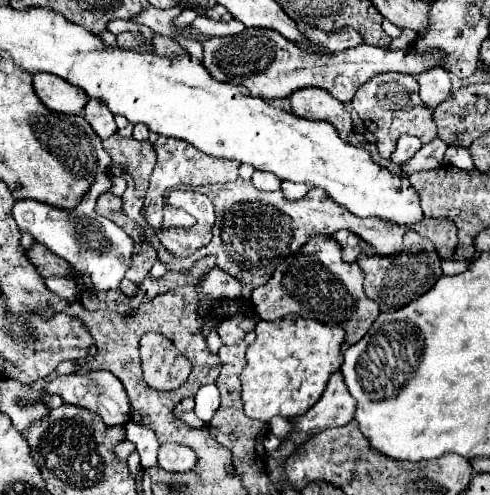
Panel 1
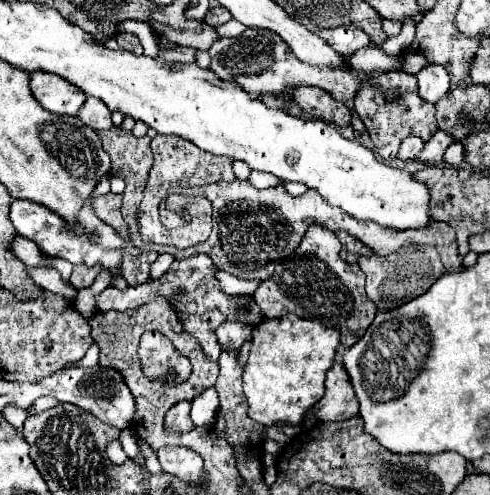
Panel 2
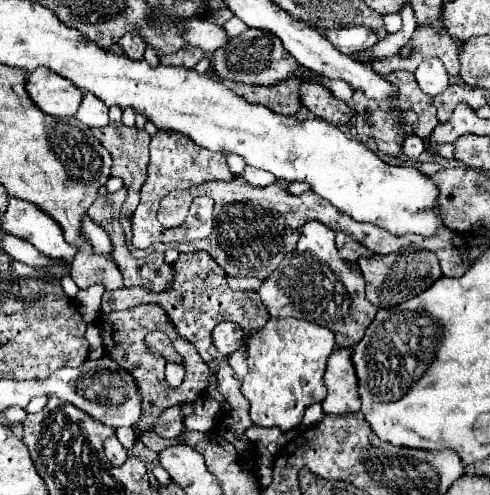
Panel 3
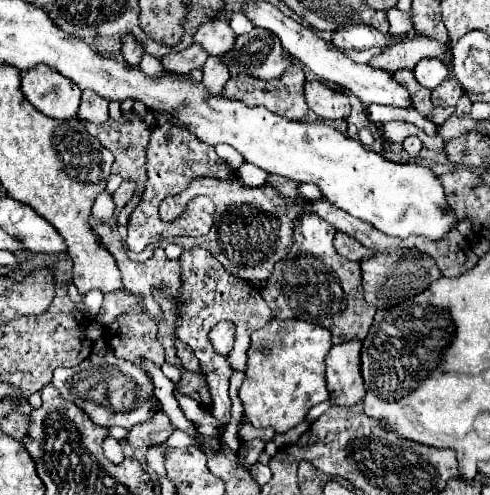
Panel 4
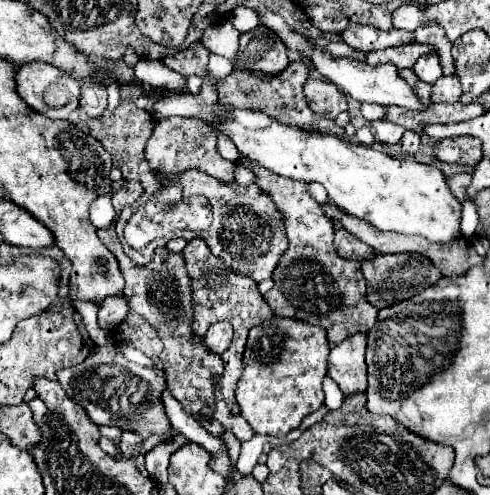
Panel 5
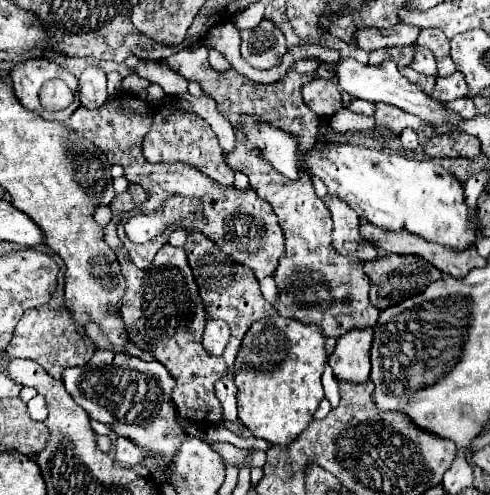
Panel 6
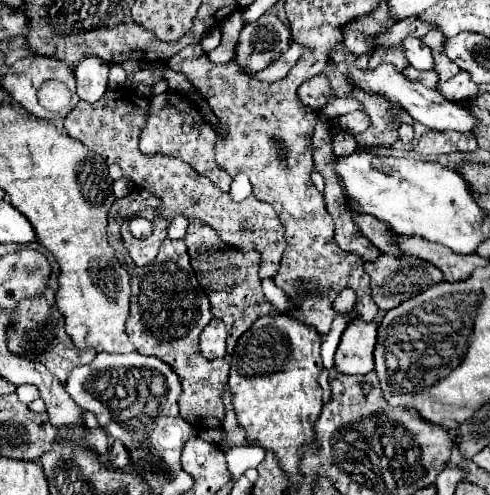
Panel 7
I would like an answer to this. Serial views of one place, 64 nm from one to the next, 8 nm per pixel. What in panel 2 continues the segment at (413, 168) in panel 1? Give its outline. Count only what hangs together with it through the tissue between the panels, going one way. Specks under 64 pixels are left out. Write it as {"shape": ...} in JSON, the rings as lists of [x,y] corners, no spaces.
{"shape":[[[438,130],[426,144],[424,148],[420,150],[420,156],[414,158],[414,162],[420,162],[420,164],[442,164],[442,156],[444,156],[444,150],[454,142],[454,138],[450,134],[446,134],[444,130]]]}

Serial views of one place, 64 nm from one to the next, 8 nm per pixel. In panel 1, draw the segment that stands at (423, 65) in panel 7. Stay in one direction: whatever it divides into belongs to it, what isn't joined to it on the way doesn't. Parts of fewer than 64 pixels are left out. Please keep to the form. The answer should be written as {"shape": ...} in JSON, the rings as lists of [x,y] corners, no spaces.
{"shape":[[[434,68],[418,76],[420,98],[428,110],[436,110],[450,96],[450,78],[444,68]]]}

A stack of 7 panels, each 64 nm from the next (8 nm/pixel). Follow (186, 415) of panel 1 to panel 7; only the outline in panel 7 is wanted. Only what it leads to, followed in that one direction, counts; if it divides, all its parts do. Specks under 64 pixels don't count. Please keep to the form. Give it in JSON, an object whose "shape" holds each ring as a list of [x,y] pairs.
{"shape":[[[116,440],[116,442],[112,444],[110,464],[112,464],[114,468],[126,468],[128,464],[132,464],[132,460],[128,460],[128,452],[126,452],[124,444],[120,444],[120,440]]]}

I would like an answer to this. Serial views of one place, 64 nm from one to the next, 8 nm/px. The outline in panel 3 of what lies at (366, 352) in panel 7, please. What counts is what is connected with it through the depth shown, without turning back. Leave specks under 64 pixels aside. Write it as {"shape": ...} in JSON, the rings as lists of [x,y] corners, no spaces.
{"shape":[[[342,348],[338,352],[332,352],[328,358],[328,368],[324,374],[324,384],[328,388],[328,396],[322,402],[324,414],[340,416],[360,410],[358,380],[350,354],[350,348]]]}

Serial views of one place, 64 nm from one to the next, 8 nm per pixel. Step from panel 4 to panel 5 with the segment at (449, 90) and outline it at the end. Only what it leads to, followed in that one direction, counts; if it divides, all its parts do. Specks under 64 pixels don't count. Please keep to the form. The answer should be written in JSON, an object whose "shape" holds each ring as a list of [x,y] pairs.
{"shape":[[[456,74],[442,76],[432,86],[432,102],[458,102],[460,98],[460,80]]]}

